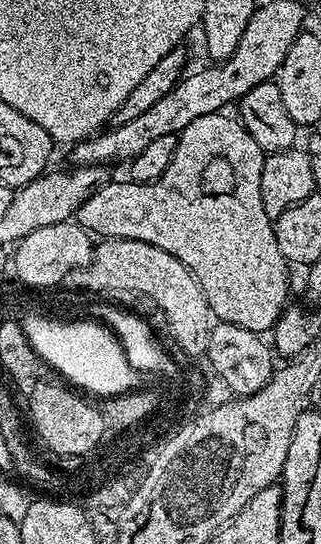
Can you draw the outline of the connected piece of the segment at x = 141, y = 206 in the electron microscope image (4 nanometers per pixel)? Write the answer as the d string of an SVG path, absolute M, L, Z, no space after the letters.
M227 113L197 117L197 121L185 125L185 129L179 132L178 137L177 153L173 153L173 161L169 161L169 169L165 169L165 173L161 173L161 177L157 177L157 181L152 183L133 183L130 181L114 183L114 181L108 181L88 197L85 205L81 205L75 210L74 222L95 237L145 241L149 245L157 245L157 249L165 249L165 253L177 257L177 261L181 261L181 265L185 265L185 269L189 269L189 273L197 281L197 285L201 285L201 293L205 293L205 301L211 306L212 316L218 322L229 322L241 326L242 329L249 329L258 333L270 332L289 303L287 300L289 264L283 258L281 249L277 249L275 224L265 213L265 205L261 205L261 169L263 168L265 152L257 145L257 141L253 141L253 137L246 131L238 118L231 116L230 119Z

